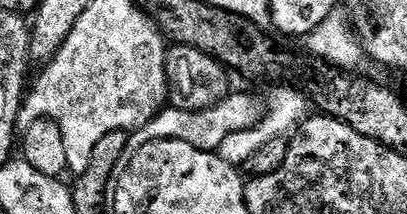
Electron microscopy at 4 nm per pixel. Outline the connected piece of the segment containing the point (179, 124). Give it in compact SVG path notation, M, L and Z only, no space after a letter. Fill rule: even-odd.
M230 92L218 104L204 110L190 111L167 106L157 114L148 126L155 140L173 140L191 143L198 150L217 152L228 137L252 129L266 113L263 101L252 93Z

